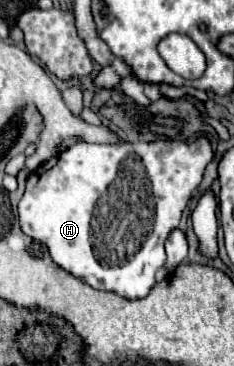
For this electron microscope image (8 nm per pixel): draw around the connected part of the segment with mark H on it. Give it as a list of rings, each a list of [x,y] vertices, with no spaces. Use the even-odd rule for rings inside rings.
[[[197,135],[193,141],[75,143],[29,175],[25,193],[19,201],[21,229],[29,237],[45,243],[59,267],[91,283],[91,287],[115,291],[127,299],[141,299],[165,267],[165,239],[171,229],[179,225],[181,213],[191,193],[199,187],[211,159],[213,149],[207,135]],[[115,203],[123,207],[123,223],[121,215],[115,213]]]

